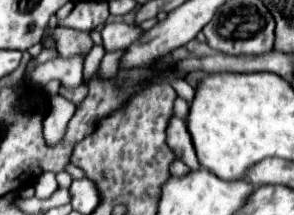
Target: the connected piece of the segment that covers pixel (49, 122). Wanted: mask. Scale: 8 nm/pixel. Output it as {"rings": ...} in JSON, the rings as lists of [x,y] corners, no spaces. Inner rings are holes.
{"rings":[[[56,94],[56,96],[50,98],[50,112],[44,120],[44,136],[46,136],[46,142],[50,146],[54,146],[62,140],[66,124],[72,118],[74,110],[76,110],[76,104],[66,100],[64,96]]]}

